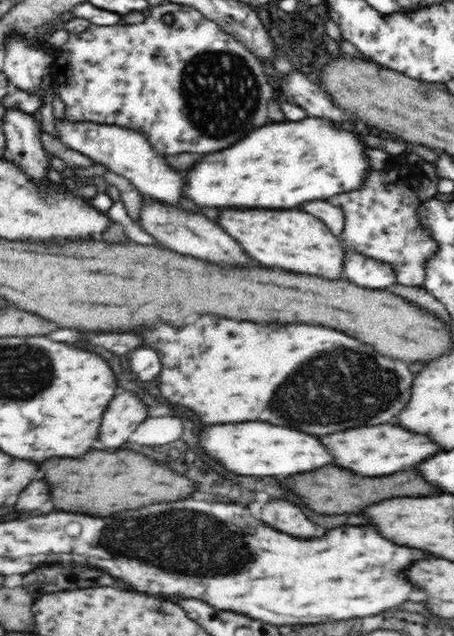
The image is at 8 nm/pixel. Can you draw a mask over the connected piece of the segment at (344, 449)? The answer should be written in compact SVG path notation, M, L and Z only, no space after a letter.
M393 425L353 427L347 431L337 431L333 435L319 437L319 441L335 457L335 465L343 469L351 469L365 477L381 477L395 471L403 471L405 465L413 465L413 461L421 461L421 457L429 457L429 453L437 449L433 441L425 441L425 437L417 433L409 433L405 429L397 429Z

